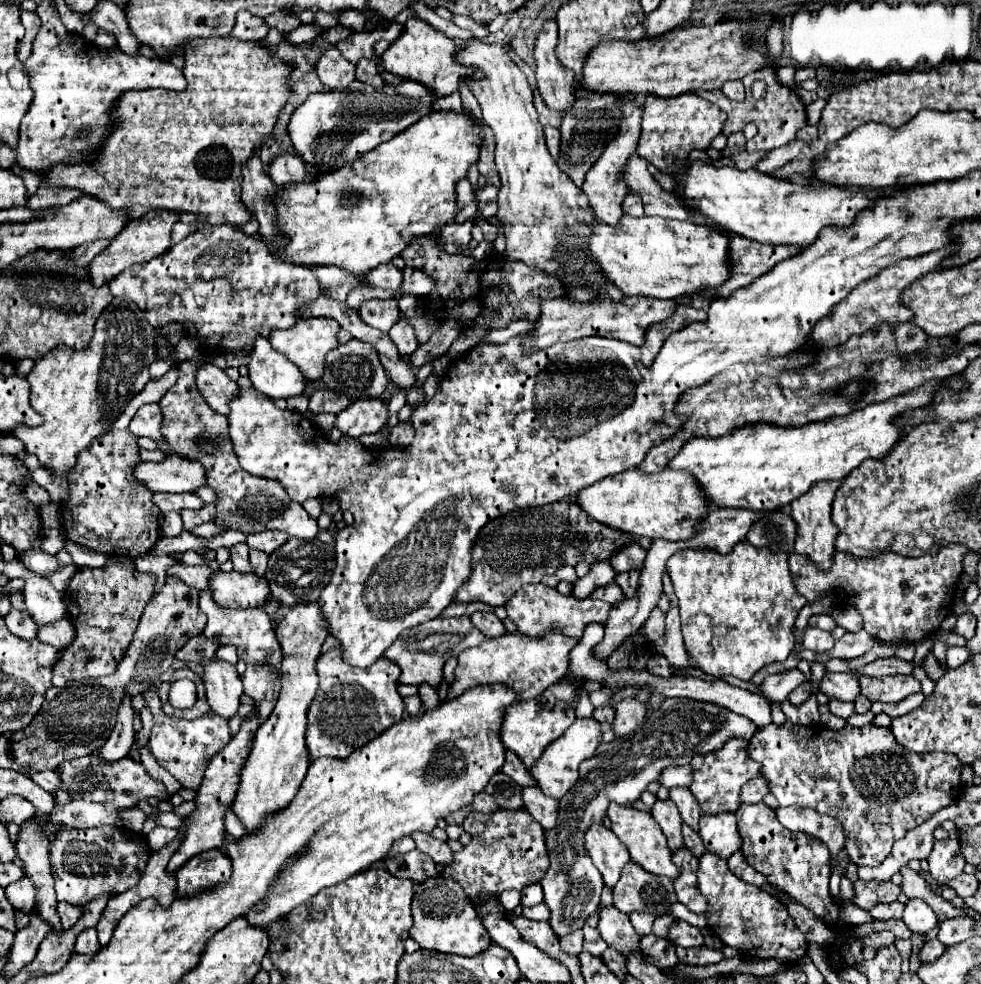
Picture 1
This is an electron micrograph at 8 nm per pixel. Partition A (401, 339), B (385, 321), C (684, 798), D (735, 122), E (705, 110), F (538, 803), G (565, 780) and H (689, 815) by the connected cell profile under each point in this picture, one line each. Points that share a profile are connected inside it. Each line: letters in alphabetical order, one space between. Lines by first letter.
A
B
C H
D
E
F
G

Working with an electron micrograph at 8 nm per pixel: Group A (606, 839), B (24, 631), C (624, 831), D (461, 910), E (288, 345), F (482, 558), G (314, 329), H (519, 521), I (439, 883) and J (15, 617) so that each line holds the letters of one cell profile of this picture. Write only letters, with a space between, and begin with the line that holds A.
A
B J
C
D I
E G
F H

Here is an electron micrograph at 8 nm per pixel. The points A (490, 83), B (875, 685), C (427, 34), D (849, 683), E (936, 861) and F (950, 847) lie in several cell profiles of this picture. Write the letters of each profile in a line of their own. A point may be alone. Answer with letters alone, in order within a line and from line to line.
A
B
C
D
E F

